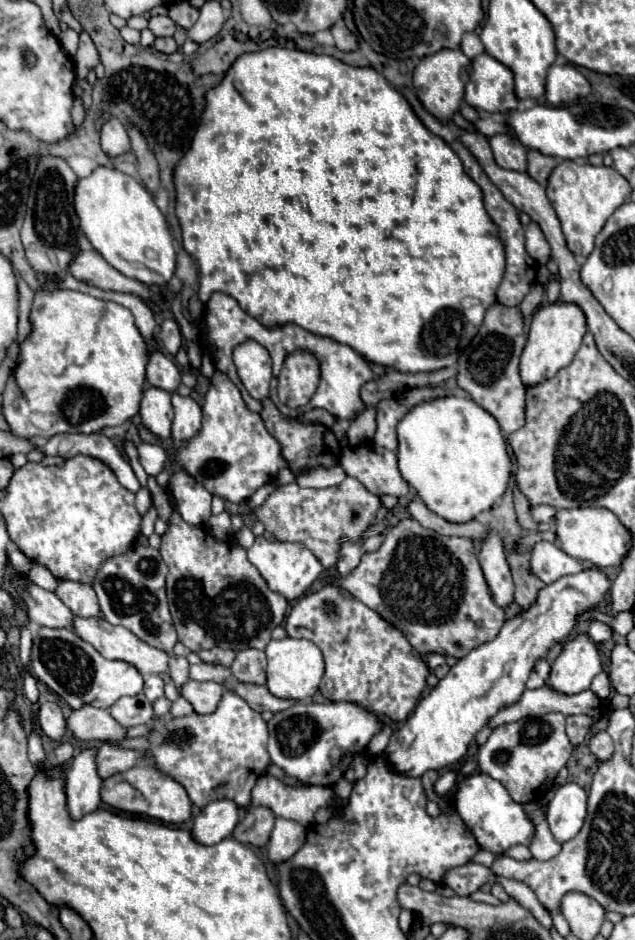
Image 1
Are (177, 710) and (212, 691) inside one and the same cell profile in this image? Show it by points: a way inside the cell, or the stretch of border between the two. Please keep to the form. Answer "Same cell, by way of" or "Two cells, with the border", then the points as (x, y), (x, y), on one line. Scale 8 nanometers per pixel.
Two cells, with the border (180, 693), (192, 704), (194, 711)

